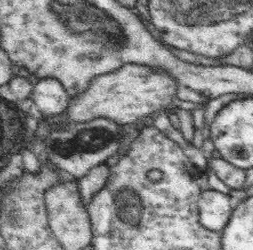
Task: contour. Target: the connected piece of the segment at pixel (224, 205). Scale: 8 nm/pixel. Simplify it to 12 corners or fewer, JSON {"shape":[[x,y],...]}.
{"shape":[[204,190],[200,223],[221,232],[232,217],[232,199]]}

